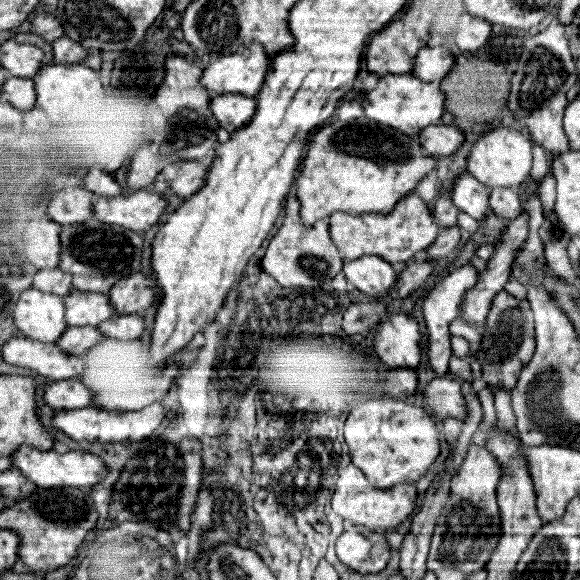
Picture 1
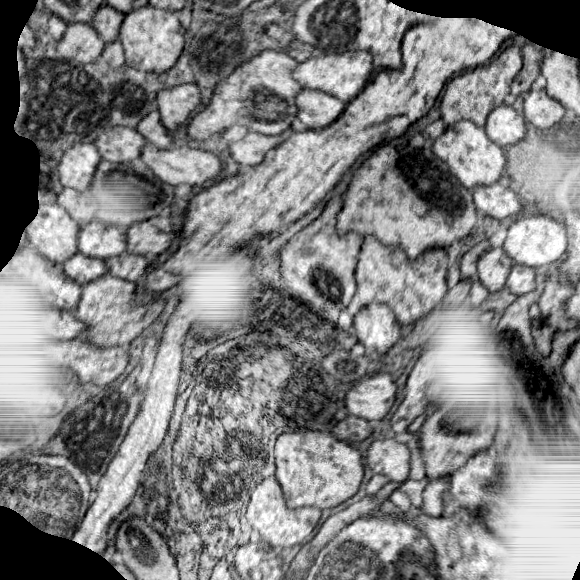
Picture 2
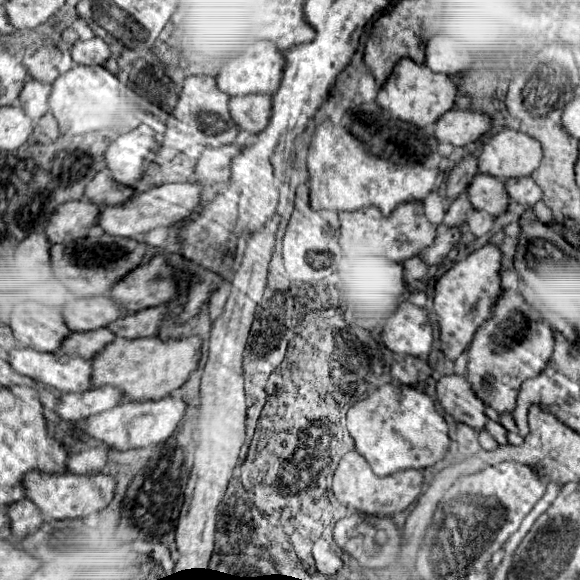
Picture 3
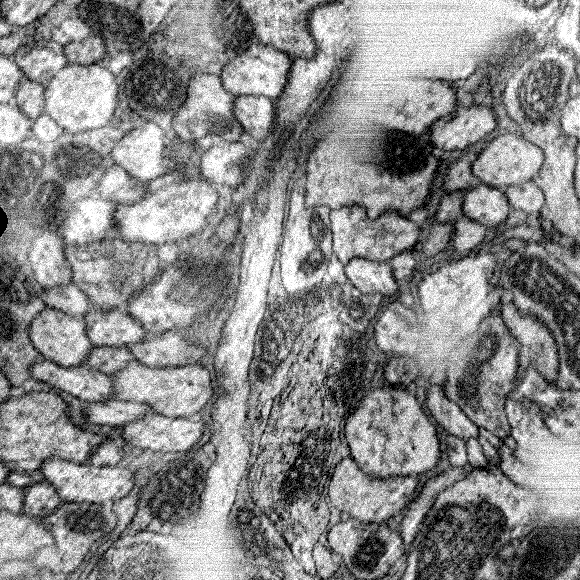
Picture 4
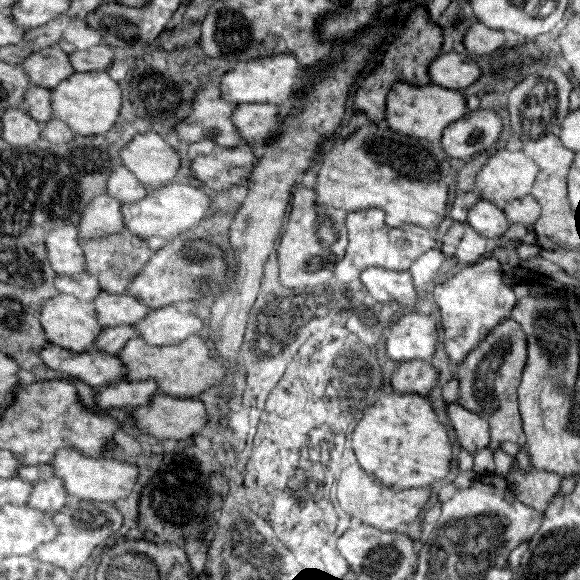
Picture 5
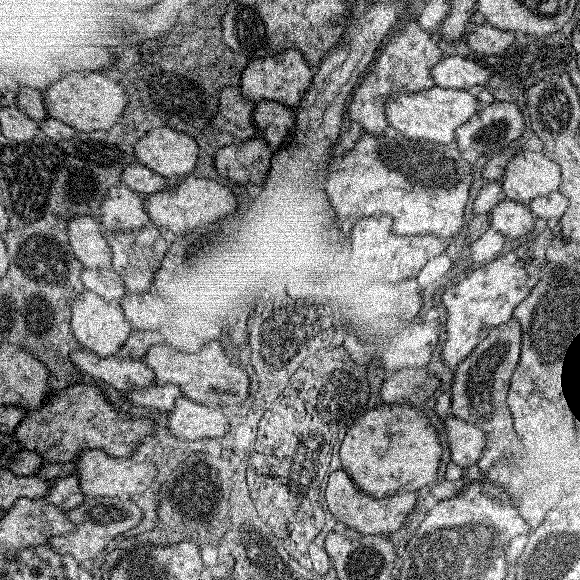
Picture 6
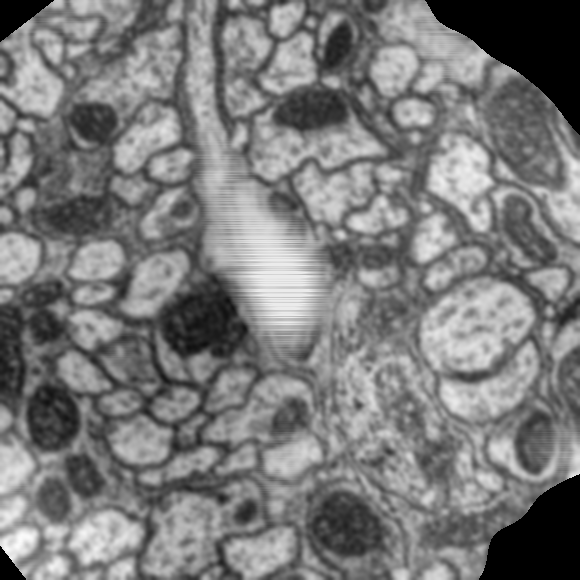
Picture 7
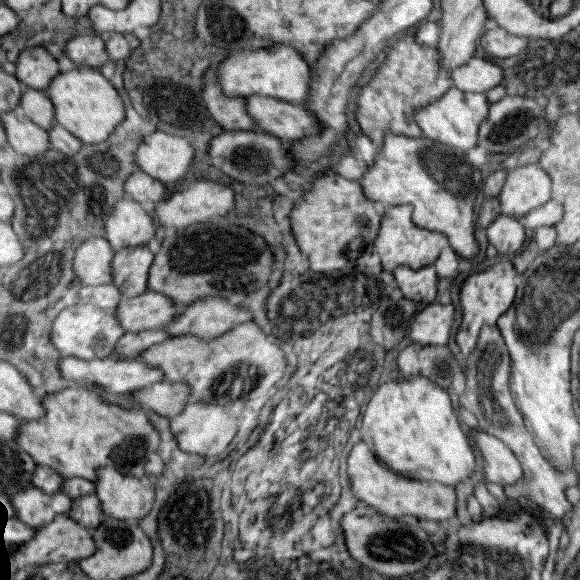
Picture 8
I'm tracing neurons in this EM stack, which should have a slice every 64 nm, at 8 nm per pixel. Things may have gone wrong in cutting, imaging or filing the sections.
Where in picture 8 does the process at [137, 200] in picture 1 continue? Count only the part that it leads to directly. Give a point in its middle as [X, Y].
[196, 201]

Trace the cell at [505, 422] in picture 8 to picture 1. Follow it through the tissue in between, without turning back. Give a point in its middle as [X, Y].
[509, 339]

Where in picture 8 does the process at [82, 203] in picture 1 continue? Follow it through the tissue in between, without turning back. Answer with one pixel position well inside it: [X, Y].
[128, 225]

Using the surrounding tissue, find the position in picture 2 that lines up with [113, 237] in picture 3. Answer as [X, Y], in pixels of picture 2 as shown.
[154, 179]

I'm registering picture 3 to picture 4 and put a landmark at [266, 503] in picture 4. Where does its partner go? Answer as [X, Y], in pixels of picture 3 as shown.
[261, 496]

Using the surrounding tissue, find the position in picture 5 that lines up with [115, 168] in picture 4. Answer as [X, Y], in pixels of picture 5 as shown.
[115, 169]

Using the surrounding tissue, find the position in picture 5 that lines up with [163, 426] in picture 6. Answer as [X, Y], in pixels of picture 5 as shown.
[149, 424]

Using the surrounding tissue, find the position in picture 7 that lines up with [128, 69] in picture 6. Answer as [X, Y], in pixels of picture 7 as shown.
[17, 219]

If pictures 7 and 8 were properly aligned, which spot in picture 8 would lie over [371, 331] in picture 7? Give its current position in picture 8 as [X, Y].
[349, 366]

